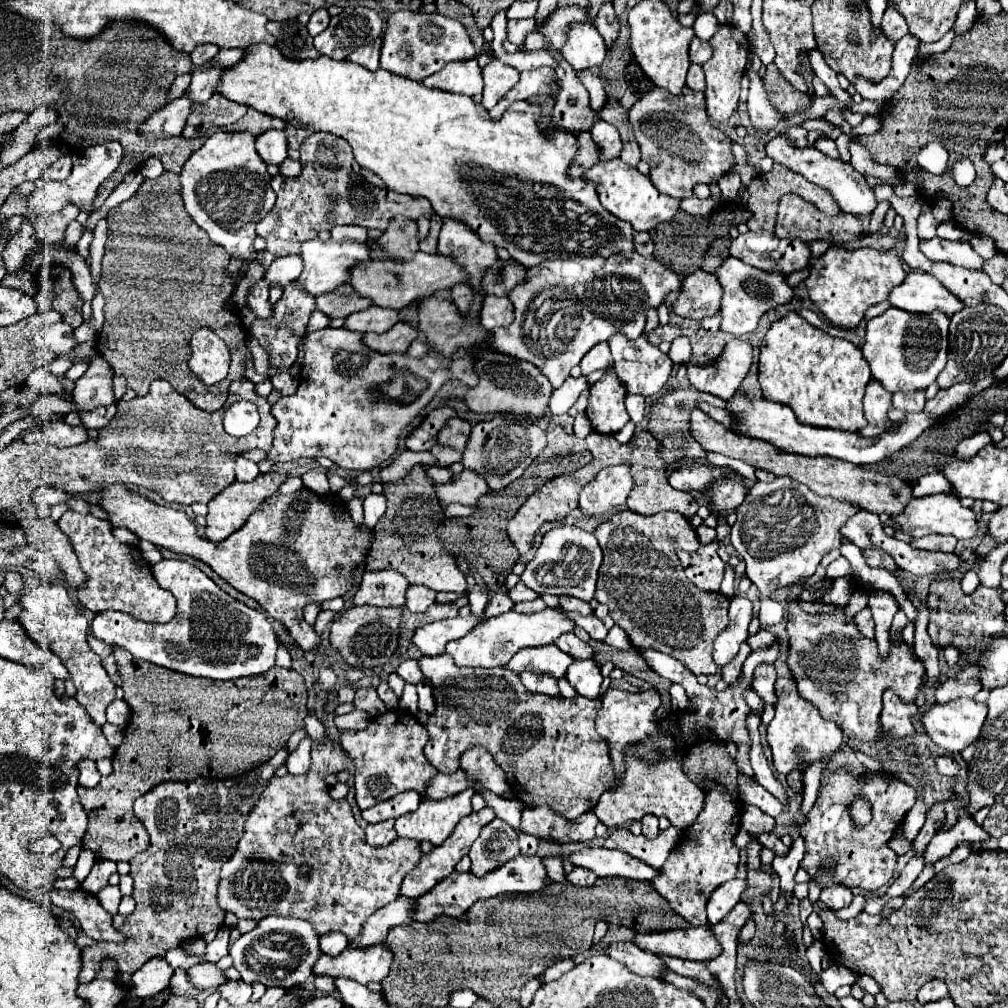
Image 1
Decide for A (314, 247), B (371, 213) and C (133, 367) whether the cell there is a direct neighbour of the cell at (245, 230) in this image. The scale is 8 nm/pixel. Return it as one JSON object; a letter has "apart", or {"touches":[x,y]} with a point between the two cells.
{"A":"apart","B":{"touches":[271,207]},"C":{"touches":[194,222]}}

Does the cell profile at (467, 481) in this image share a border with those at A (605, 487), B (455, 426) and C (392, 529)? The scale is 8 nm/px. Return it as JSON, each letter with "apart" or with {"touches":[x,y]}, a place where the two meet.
{"A":"apart","B":"apart","C":{"touches":[437,499]}}

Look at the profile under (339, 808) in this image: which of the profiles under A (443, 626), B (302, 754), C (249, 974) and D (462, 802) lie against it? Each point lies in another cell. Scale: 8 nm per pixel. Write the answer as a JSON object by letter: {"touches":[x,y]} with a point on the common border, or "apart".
{"A":"apart","B":{"touches":[310,762]},"C":{"touches":[293,917]},"D":{"touches":[408,838]}}

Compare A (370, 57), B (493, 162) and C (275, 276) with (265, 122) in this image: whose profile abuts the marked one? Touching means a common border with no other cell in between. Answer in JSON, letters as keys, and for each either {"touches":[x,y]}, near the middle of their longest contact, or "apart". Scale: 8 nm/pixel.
{"A":"apart","B":{"touches":[267,113]},"C":"apart"}

